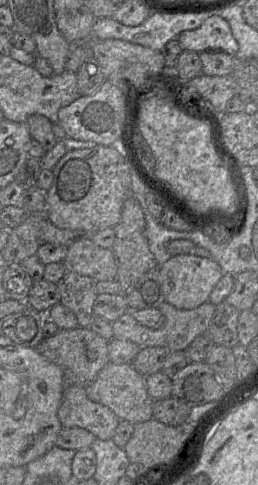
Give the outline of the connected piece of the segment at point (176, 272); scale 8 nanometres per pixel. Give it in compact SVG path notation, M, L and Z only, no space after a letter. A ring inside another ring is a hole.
M192 254L172 255L158 268L164 299L178 309L194 309L209 301L210 293L224 275L219 264L212 258L202 258Z

